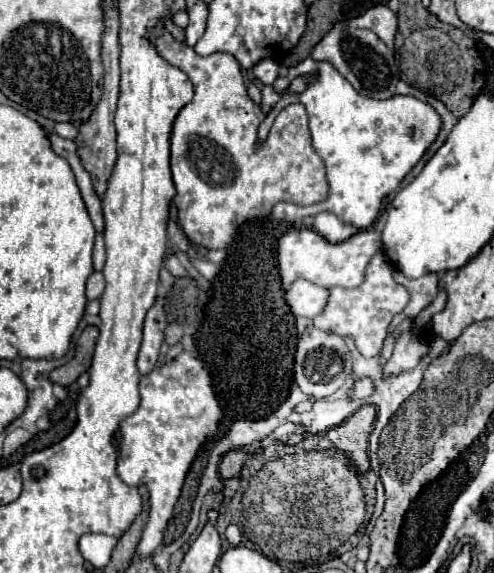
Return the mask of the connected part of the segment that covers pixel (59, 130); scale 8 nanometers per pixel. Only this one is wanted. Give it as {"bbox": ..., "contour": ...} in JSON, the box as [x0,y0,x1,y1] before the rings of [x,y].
{"bbox":[55,122,77,140],"contour":[[[59,122],[55,124],[55,134],[59,134],[61,138],[67,138],[67,140],[75,140],[77,138],[77,128],[73,124],[67,124],[67,122]]]}

